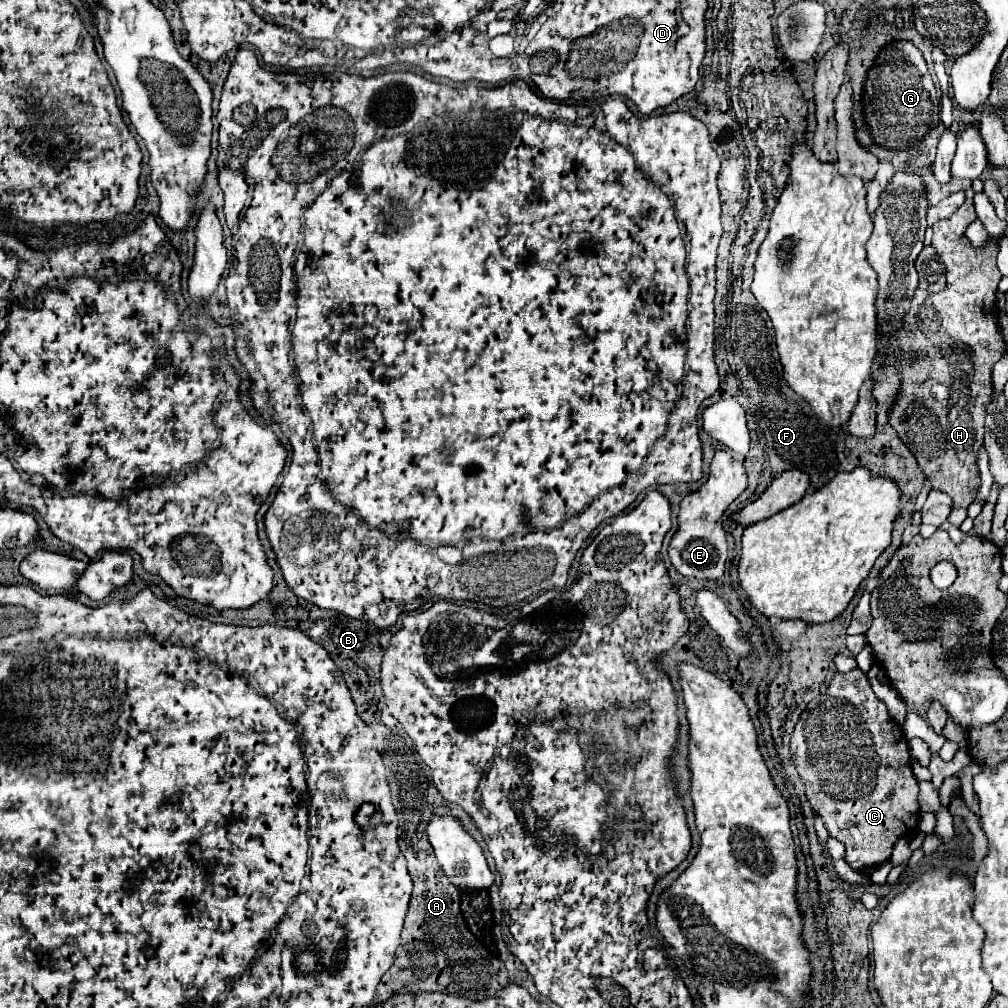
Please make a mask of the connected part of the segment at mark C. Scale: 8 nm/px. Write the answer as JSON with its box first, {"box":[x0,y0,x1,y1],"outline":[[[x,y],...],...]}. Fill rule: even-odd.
{"box":[791,668,919,872],"outline":[[[861,668],[845,674],[837,672],[827,692],[807,704],[791,736],[791,758],[805,782],[811,808],[823,818],[829,836],[845,844],[845,862],[853,870],[863,872],[881,866],[889,860],[893,844],[901,836],[915,834],[919,824],[919,786],[911,770],[909,744],[903,728],[889,716],[885,702],[875,696]]]}

